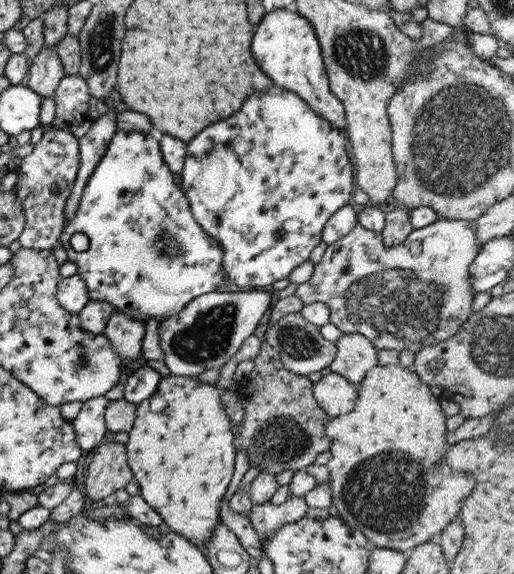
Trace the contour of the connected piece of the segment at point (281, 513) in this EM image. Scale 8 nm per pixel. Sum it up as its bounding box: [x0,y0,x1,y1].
[247,496,307,543]

